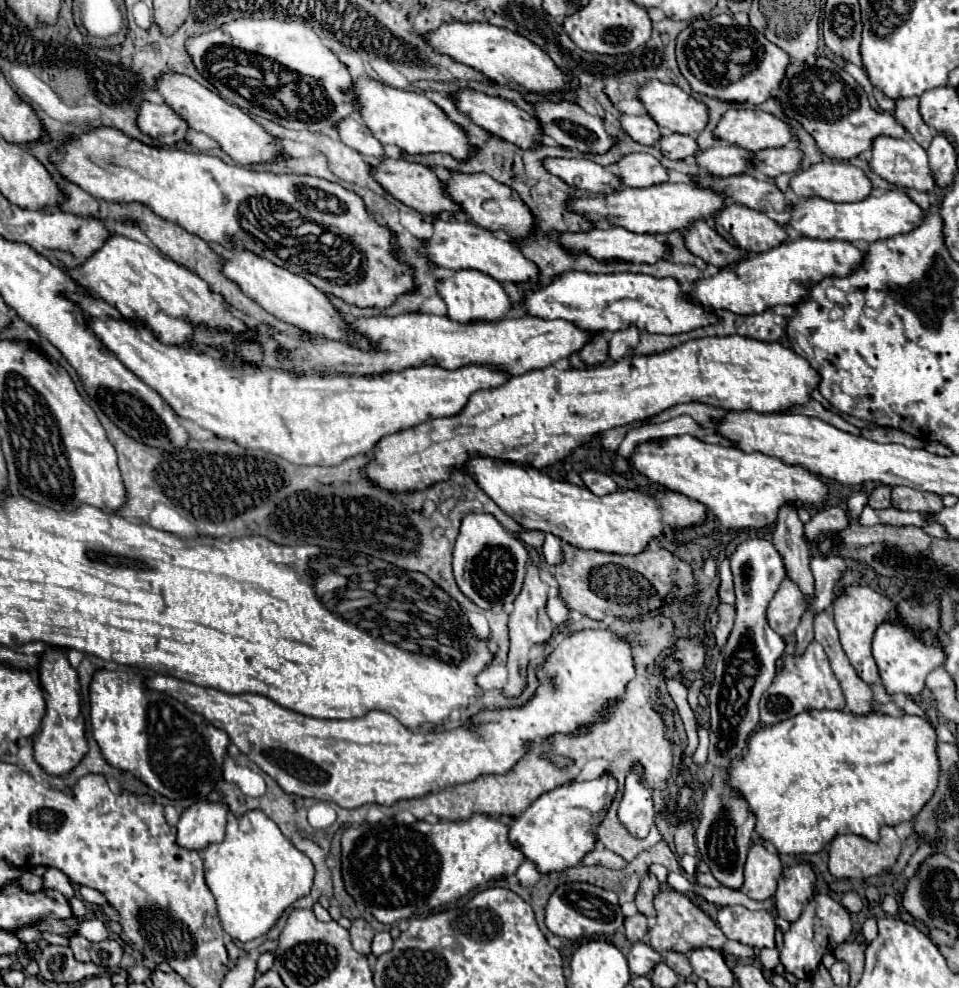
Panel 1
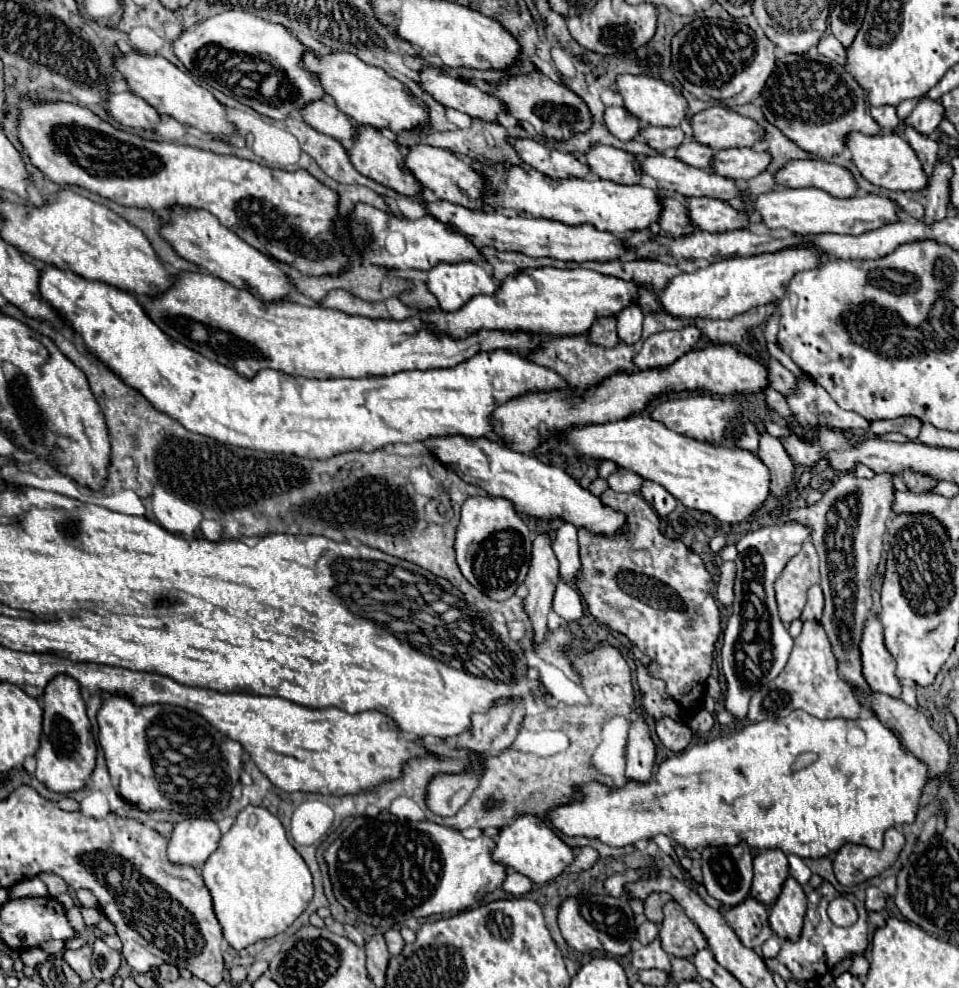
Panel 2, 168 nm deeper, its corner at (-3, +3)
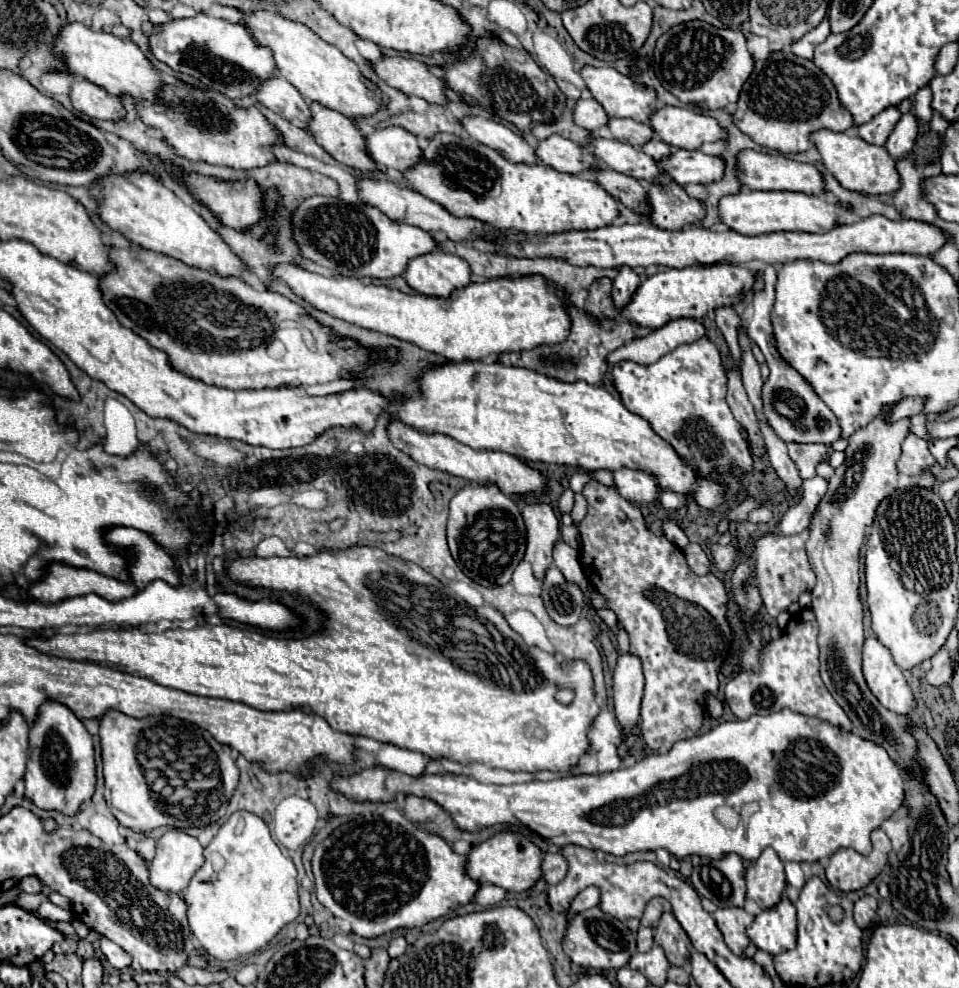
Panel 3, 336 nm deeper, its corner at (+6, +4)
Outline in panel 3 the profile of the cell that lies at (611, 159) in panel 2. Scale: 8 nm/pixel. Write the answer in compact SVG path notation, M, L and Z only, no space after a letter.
M558 134L540 140L536 156L540 162L552 166L554 170L568 174L582 174L598 168L598 158L592 152L584 152L580 144Z

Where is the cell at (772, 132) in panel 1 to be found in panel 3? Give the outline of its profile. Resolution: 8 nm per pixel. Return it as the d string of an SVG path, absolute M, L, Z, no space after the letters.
M664 106L650 118L650 126L664 142L684 150L698 150L704 142L716 142L728 136L726 128L714 118L690 108Z

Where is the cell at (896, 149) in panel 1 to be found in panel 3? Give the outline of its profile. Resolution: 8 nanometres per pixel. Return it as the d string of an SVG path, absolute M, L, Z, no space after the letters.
M818 130L812 134L812 140L822 156L824 166L836 176L836 180L844 188L878 196L878 194L892 194L902 186L900 174L896 170L896 160L888 154L884 146L868 144L854 132L832 132L832 130Z

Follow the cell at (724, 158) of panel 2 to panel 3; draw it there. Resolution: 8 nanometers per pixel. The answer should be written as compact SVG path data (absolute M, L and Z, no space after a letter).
M674 150L670 158L658 162L658 166L680 186L688 182L710 184L724 178L724 158L710 156L700 150Z

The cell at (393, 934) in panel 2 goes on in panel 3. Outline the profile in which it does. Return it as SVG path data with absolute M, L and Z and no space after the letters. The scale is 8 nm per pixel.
M394 936L392 940L390 940L390 944L388 944L388 954L390 954L390 958L396 958L396 956L402 956L404 954L404 950L406 950L406 940L402 938L402 936Z

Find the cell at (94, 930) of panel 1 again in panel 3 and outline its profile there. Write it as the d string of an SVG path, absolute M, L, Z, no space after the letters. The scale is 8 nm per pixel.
M100 938L100 948L102 948L104 956L108 958L108 962L110 962L114 968L122 970L122 968L128 968L128 966L130 966L130 956L128 956L118 944L110 942L108 938Z

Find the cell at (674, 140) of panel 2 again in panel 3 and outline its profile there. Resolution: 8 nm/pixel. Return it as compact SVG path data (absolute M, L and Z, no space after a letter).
M610 118L608 128L616 136L616 140L626 142L634 148L642 148L650 138L654 138L654 130L650 124L634 122L632 118Z

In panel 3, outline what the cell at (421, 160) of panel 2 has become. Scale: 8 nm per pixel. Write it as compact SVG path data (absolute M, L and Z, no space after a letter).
M398 126L380 128L366 136L366 146L372 160L384 168L396 168L400 172L426 162L416 136Z

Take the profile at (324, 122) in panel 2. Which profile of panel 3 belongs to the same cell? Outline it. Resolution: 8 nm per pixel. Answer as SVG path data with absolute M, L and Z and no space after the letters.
M278 74L258 88L256 98L272 112L286 118L288 122L300 120L302 124L308 124L312 120L310 100L306 100L290 82L286 82Z

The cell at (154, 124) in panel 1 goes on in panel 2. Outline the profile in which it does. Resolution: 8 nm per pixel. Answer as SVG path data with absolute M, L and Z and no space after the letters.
M131 91L113 93L103 97L103 107L107 113L121 125L133 129L155 129L159 123L159 113L141 97L133 95Z

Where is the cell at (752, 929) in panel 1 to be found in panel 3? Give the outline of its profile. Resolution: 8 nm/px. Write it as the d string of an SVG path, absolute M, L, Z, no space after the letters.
M718 908L714 912L714 920L716 920L728 948L740 956L746 950L746 946L750 944L746 926L754 920L754 916L748 914L744 908Z

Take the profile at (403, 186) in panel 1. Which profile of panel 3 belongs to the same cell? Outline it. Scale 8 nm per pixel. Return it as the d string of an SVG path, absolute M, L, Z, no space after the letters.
M316 102L310 104L312 122L310 132L314 140L340 164L360 172L376 172L376 164L366 150L366 138L344 114L324 108Z

